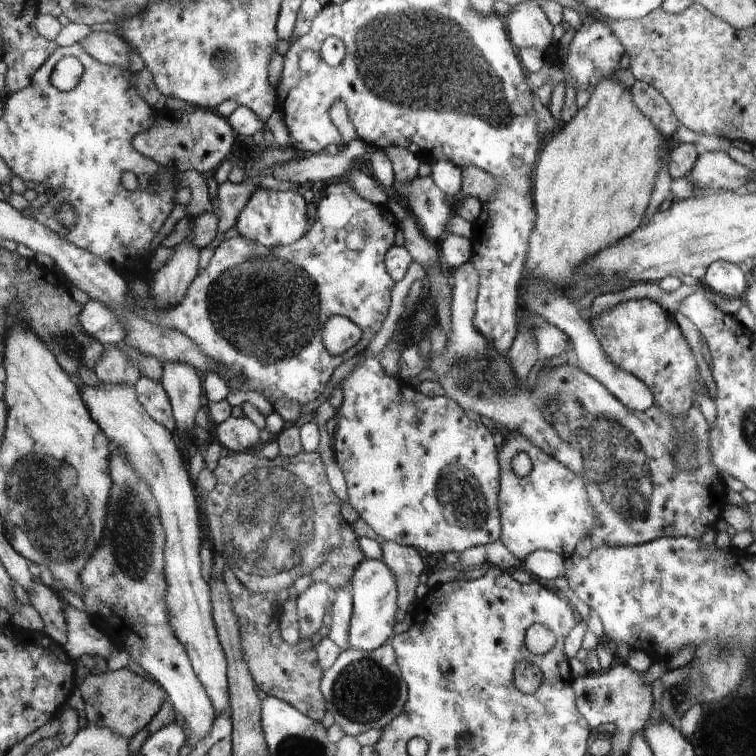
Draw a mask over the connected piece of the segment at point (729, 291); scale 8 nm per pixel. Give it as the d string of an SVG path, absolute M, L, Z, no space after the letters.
M717 261L708 268L702 278L702 285L710 291L728 298L741 298L746 292L746 276L737 264Z

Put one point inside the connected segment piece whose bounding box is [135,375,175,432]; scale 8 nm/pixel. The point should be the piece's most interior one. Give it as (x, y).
(153, 397)

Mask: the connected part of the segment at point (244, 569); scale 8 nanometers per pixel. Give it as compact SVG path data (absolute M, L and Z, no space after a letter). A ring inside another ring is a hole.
M304 450L292 458L279 454L274 460L254 456L250 452L230 452L228 457L221 457L218 461L216 468L213 470L214 476L217 478L216 486L202 496L203 508L206 510L208 517L210 534L212 534L212 540L214 540L214 552L220 552L222 554L225 564L232 568L235 577L252 592L278 593L280 590L284 590L284 588L289 588L297 578L310 575L312 571L320 567L329 558L330 552L333 552L333 548L341 546L343 538L340 538L340 528L342 528L344 520L342 520L342 514L340 514L340 498L336 498L337 493L334 492L329 478L326 478L326 474L324 474L324 465L318 453L309 453Z

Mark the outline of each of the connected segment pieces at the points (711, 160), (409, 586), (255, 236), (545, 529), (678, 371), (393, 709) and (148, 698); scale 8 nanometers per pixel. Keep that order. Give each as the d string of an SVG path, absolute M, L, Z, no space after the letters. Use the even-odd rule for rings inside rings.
M706 151L698 154L695 167L688 176L694 185L708 192L720 189L743 191L750 181L751 170L730 158L727 151Z
M385 541L381 547L383 561L397 576L398 606L410 615L416 601L414 593L419 584L418 577L426 568L422 561L423 554L415 548L392 541Z
M258 190L251 194L234 227L247 242L258 245L261 251L296 243L306 236L306 202L298 191Z
M512 431L508 436L499 446L502 448L501 537L504 546L521 562L538 549L563 557L572 556L578 542L595 533L597 512L587 492L589 478L566 468L519 432ZM519 452L526 452L532 461L532 470L525 477L514 474L510 465Z
M654 299L629 300L590 317L589 323L607 359L650 388L655 404L669 415L683 415L693 405L696 362L674 316Z
M390 642L373 651L342 651L336 662L325 670L321 691L326 700L326 710L332 712L335 722L342 726L345 734L353 737L370 728L383 729L404 710L408 702L408 685L401 670L398 670Z
M132 664L116 671L90 673L84 679L84 684L80 684L80 689L84 690L86 698L88 722L113 728L115 733L128 738L150 724L168 698L168 693L157 681Z

